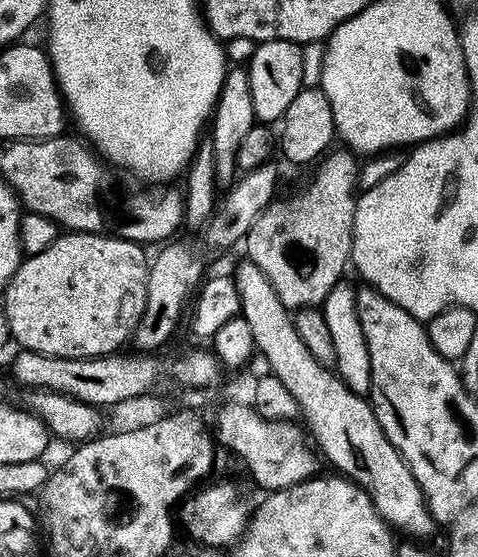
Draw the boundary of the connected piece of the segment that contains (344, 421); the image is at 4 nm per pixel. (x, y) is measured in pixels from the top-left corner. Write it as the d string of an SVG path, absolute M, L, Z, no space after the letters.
M249 258L243 259L243 264L239 266L238 272L233 273L233 277L240 294L242 307L240 315L244 318L244 322L248 322L252 330L257 355L259 357L262 355L266 359L266 364L270 367L267 368L269 375L280 378L280 382L284 382L284 387L292 394L292 398L296 398L301 419L303 421L306 419L305 427L317 451L324 457L325 463L327 460L334 467L331 469L335 473L345 476L346 479L354 481L358 487L363 488L391 529L399 533L400 531L407 532L410 535L407 537L410 538L426 538L422 536L432 535L436 521L433 513L430 512L429 505L426 504L426 495L420 490L405 458L396 450L396 446L392 446L392 442L388 442L384 430L380 430L380 422L376 422L374 407L371 406L369 399L365 395L354 393L336 371L331 370L325 364L316 362L316 358L312 358L308 346L304 346L300 334L296 334L291 309L286 308L284 302L280 302L280 294L276 294L274 284L264 274L264 270L256 266L256 262L252 262Z

